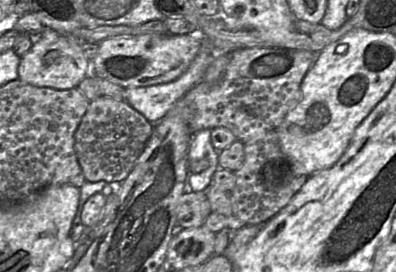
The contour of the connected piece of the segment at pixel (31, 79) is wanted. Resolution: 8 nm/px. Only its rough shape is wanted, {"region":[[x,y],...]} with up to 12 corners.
{"region":[[46,29],[18,79],[68,90],[90,76],[77,38]]}

